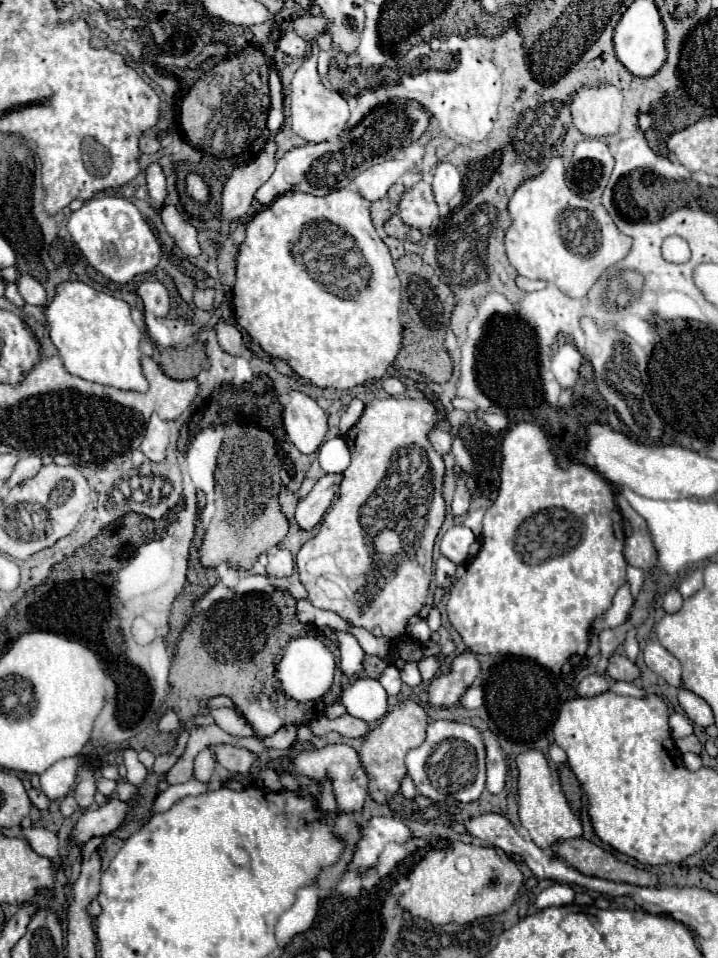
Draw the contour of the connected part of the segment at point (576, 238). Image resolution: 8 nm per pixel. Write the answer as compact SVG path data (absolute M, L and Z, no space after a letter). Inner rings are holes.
M557 156L549 162L545 172L541 172L537 178L525 180L517 188L517 192L509 200L509 214L513 218L513 224L505 234L505 250L511 266L521 276L527 276L531 280L553 282L561 292L565 292L571 298L583 298L589 292L589 288L597 282L597 278L609 266L625 258L625 254L631 248L631 238L617 230L603 206L595 206L567 190L563 178L563 158Z

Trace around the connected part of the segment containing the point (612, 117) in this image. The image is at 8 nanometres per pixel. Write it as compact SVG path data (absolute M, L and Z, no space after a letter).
M611 84L581 88L571 100L575 128L587 138L605 138L615 134L623 126L623 98L625 102L625 96L621 96L621 92Z

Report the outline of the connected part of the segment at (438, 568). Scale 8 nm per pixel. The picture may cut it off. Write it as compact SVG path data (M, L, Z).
M441 556L435 564L435 582L437 582L437 586L449 588L455 582L455 578L453 578L455 572L457 572L457 566L449 558Z

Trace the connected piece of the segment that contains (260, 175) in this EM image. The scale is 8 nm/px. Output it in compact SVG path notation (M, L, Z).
M267 142L263 152L251 160L247 166L235 168L231 178L227 180L223 188L223 200L221 200L221 218L225 222L239 222L247 214L255 190L271 176L271 170L275 168L275 142Z

